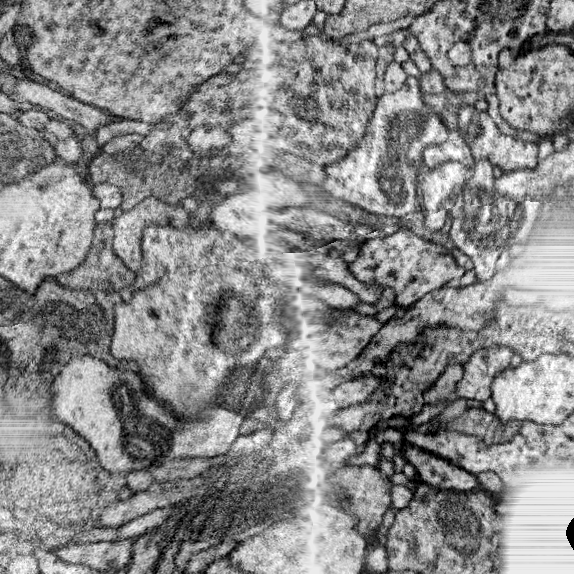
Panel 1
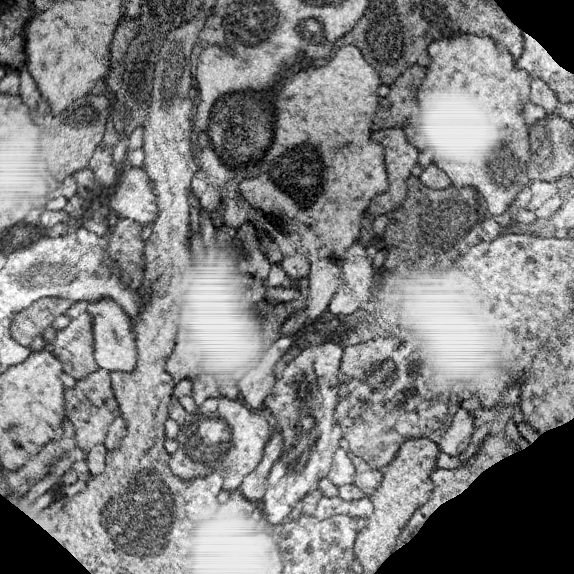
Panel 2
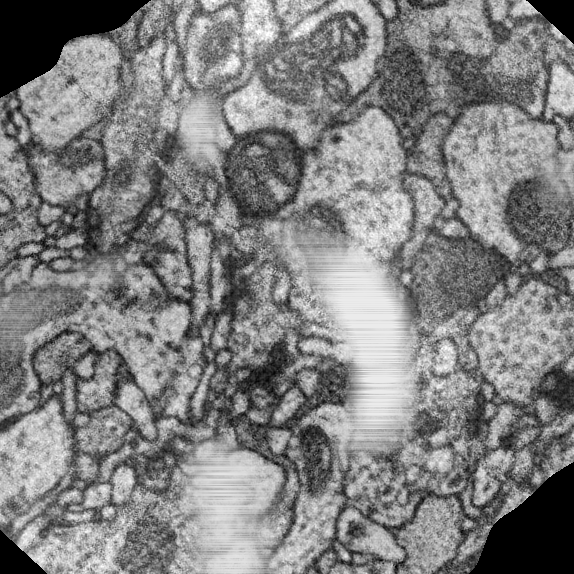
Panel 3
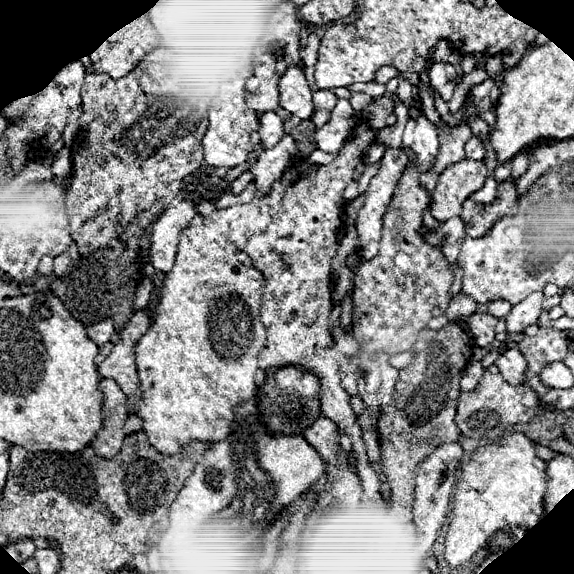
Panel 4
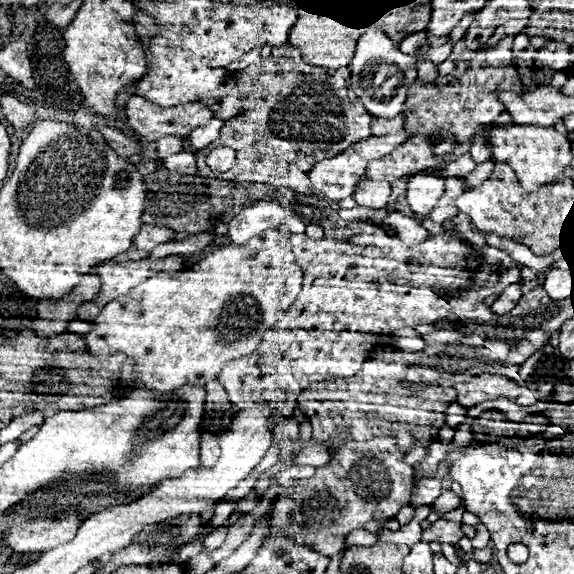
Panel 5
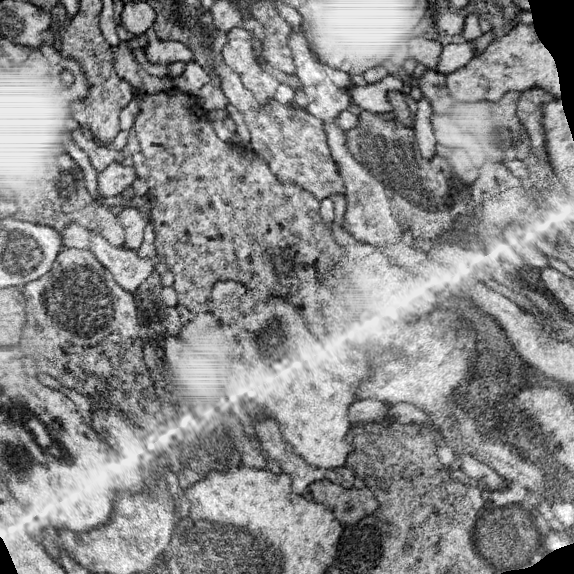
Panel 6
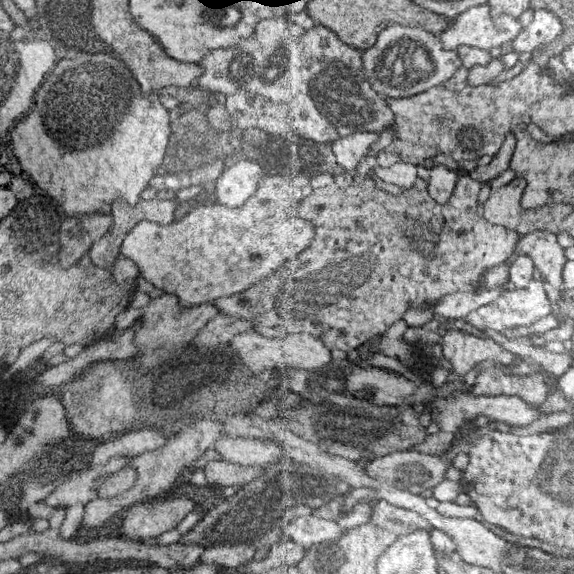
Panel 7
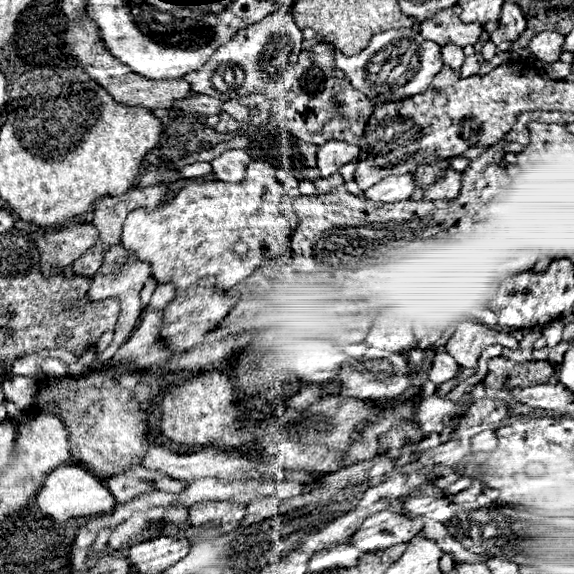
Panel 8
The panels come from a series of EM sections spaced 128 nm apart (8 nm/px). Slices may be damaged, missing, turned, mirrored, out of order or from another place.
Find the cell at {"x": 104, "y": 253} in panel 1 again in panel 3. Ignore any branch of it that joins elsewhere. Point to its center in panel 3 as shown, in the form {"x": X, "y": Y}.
{"x": 424, "y": 159}

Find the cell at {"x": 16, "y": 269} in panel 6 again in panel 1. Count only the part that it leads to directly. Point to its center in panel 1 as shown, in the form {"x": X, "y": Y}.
{"x": 396, "y": 77}

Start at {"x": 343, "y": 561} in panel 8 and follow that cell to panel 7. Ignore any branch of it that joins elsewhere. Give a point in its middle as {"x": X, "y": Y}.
{"x": 306, "y": 531}

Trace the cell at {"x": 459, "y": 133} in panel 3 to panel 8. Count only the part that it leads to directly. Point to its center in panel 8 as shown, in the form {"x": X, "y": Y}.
{"x": 71, "y": 141}

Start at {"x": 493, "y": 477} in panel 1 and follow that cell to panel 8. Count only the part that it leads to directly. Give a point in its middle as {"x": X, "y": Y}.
{"x": 385, "y": 530}

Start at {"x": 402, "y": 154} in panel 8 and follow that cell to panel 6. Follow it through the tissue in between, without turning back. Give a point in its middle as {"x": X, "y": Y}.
{"x": 50, "y": 191}

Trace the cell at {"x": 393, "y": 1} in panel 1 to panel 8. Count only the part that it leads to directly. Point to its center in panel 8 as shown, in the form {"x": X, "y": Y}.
{"x": 345, "y": 16}

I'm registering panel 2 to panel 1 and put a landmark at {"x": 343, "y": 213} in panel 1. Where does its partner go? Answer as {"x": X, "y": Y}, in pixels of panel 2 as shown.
{"x": 303, "y": 330}

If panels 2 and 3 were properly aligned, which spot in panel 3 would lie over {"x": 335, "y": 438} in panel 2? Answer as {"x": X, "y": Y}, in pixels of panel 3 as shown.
{"x": 348, "y": 495}

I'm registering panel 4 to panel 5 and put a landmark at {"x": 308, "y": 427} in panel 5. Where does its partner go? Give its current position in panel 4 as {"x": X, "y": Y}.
{"x": 360, "y": 347}

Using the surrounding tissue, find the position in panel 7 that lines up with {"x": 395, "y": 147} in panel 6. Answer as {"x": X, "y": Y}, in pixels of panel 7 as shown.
{"x": 372, "y": 446}

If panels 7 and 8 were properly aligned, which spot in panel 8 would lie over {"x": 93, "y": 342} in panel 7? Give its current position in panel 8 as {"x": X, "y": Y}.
{"x": 91, "y": 357}

